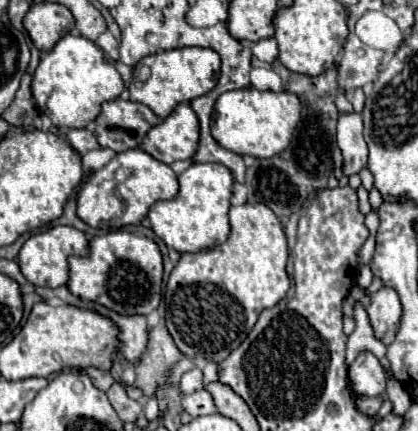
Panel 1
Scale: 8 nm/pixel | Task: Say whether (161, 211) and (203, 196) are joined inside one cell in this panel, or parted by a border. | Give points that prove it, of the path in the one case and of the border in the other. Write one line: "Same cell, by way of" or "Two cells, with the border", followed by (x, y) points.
Same cell, by way of (191, 219), (207, 210)

